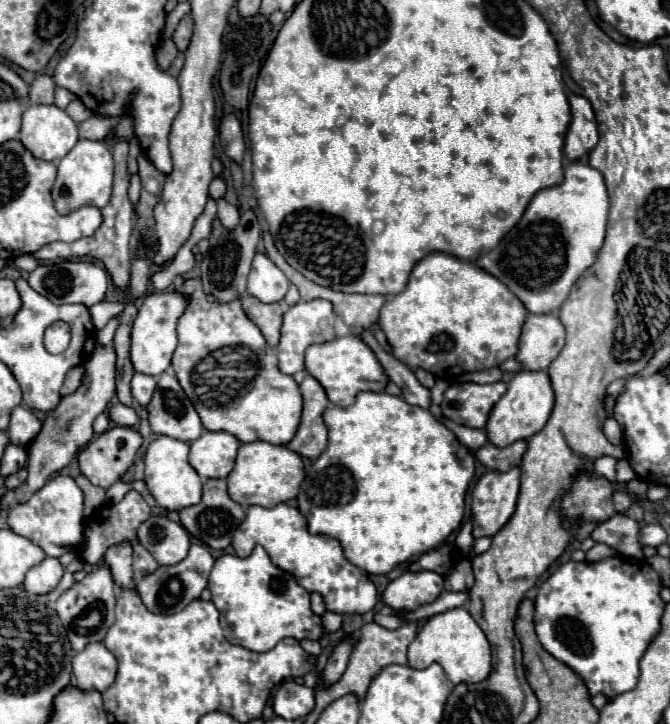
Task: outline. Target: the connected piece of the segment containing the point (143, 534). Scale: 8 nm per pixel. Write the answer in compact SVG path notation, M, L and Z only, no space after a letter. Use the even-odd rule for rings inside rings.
M149 517L137 529L137 539L159 565L177 565L189 551L185 527L167 517Z

